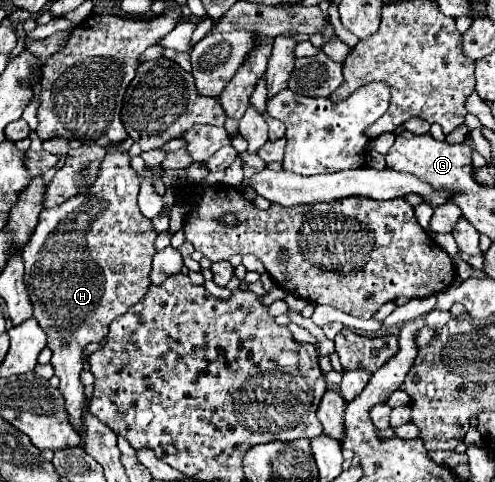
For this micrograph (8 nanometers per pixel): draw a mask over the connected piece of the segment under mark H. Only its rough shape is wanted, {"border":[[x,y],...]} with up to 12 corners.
{"border":[[129,153],[41,211],[23,249],[69,423],[85,345],[149,289]]}

